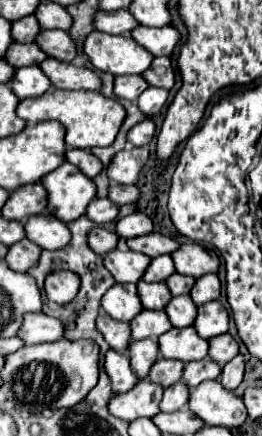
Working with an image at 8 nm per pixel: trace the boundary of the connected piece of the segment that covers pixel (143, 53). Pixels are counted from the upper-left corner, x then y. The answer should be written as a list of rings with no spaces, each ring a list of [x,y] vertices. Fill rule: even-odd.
[[[92,31],[86,37],[84,53],[96,69],[112,75],[140,75],[150,67],[154,57],[132,37],[100,31]]]

